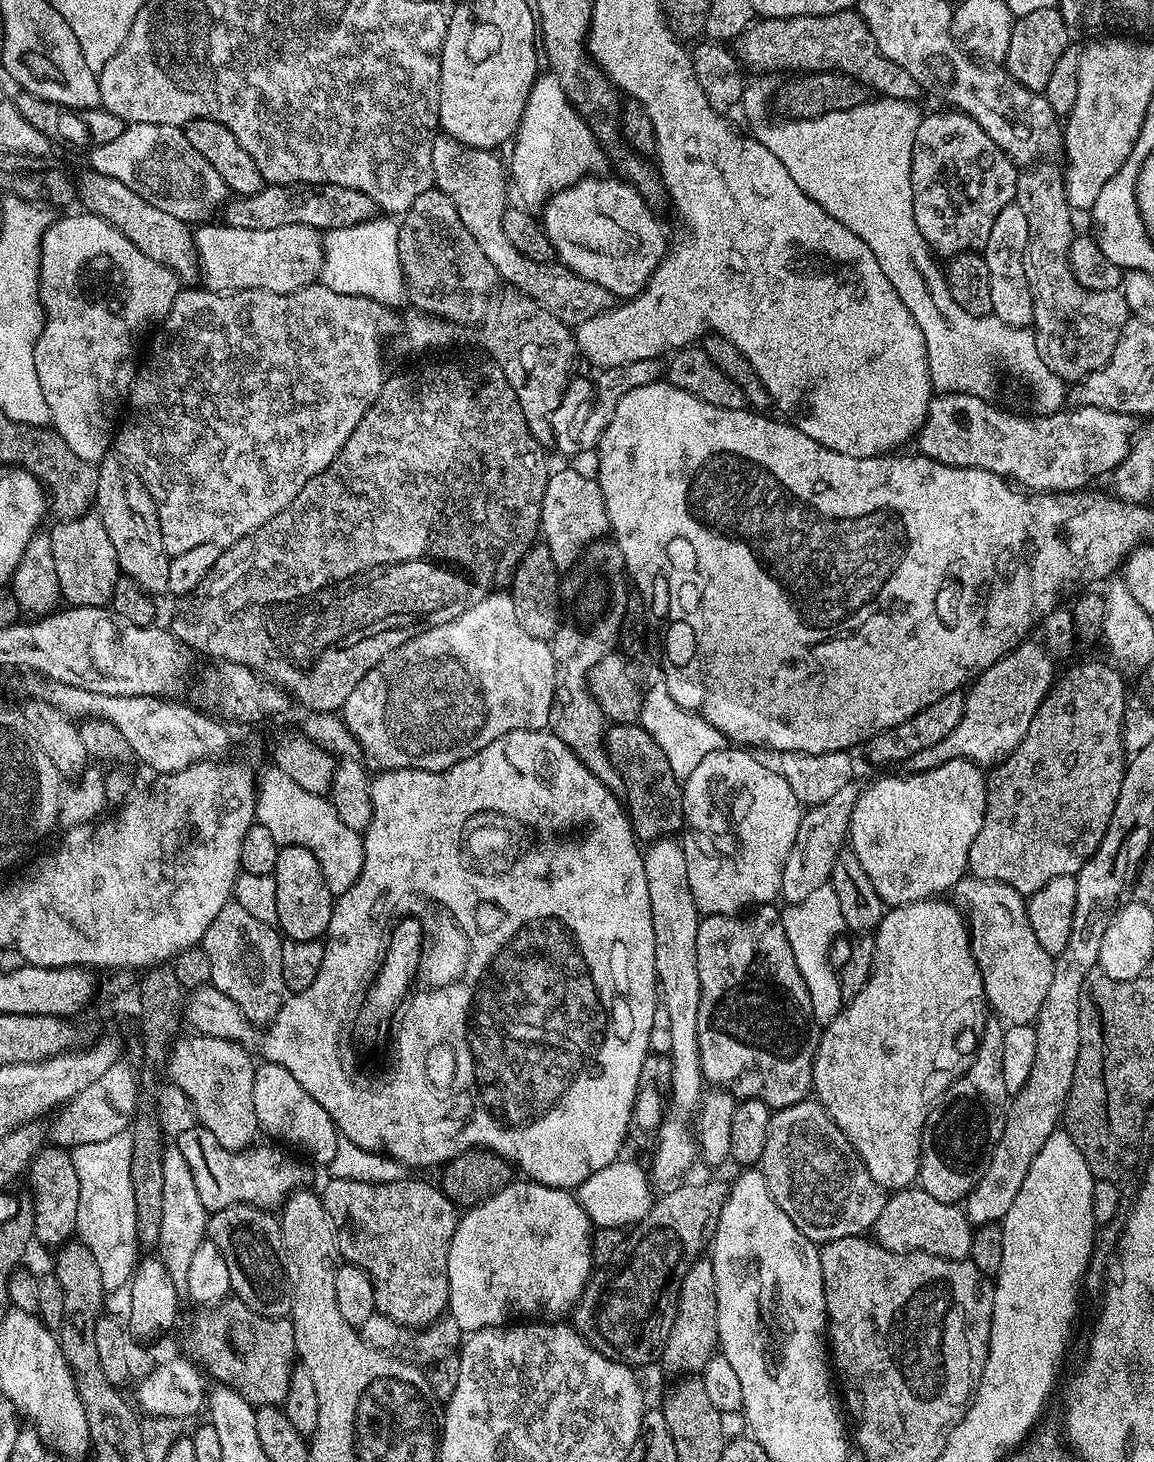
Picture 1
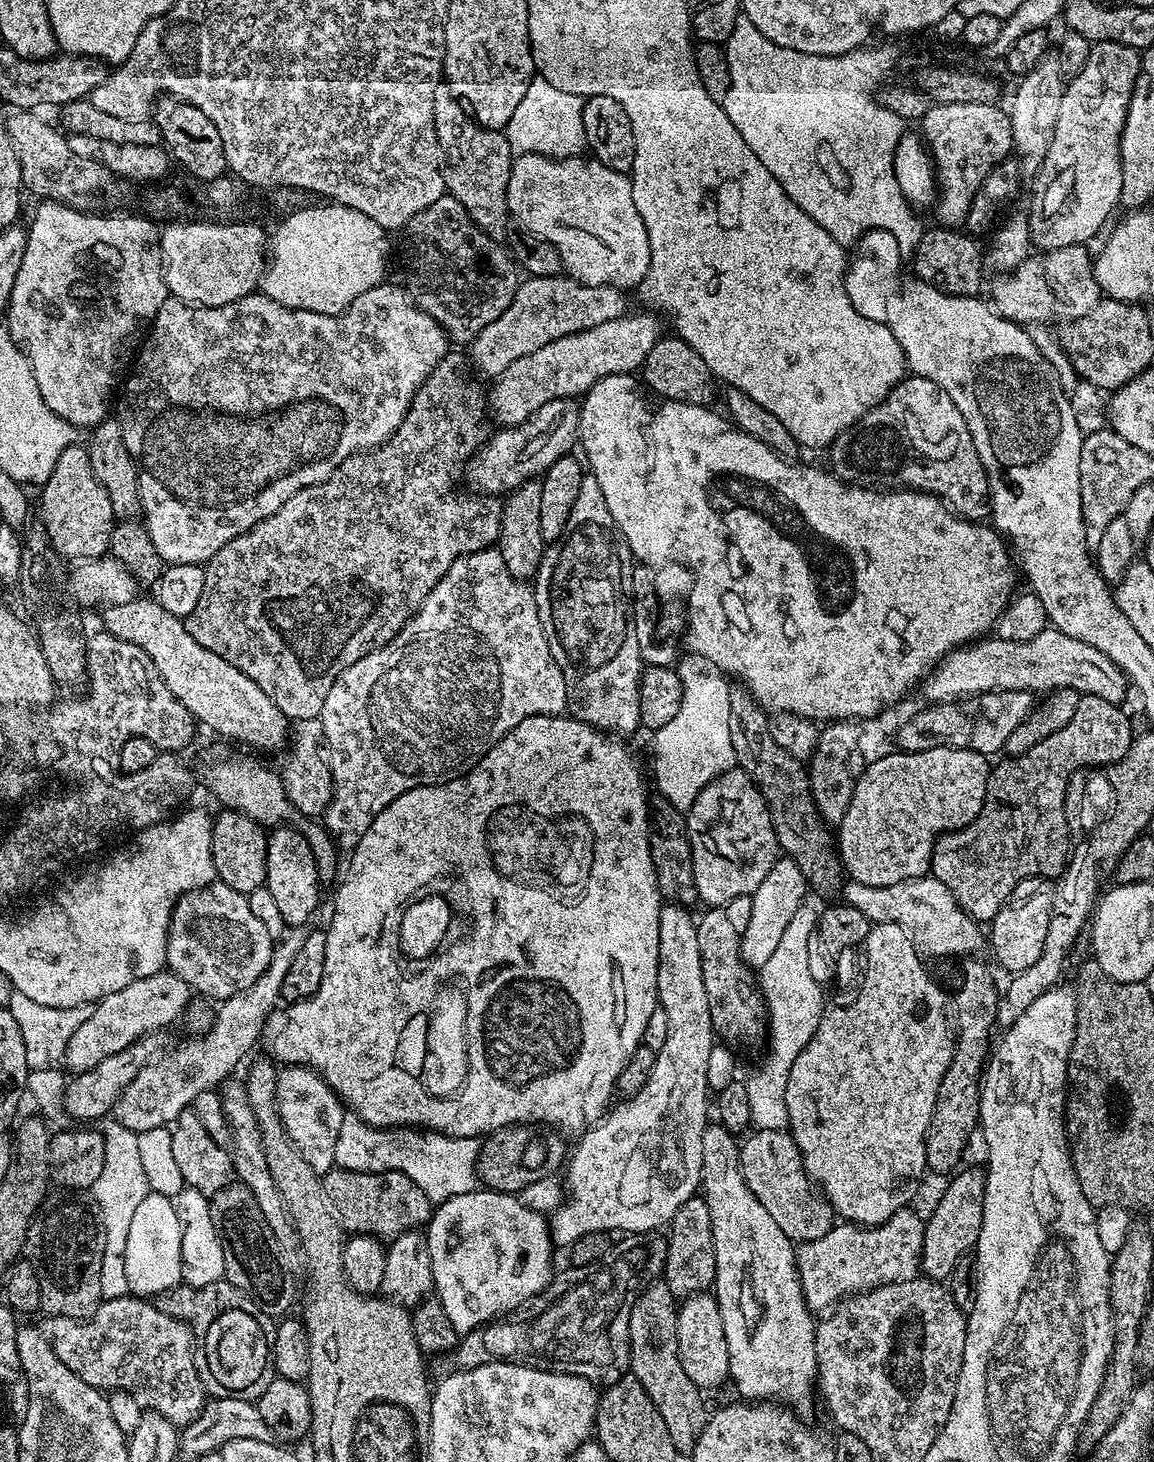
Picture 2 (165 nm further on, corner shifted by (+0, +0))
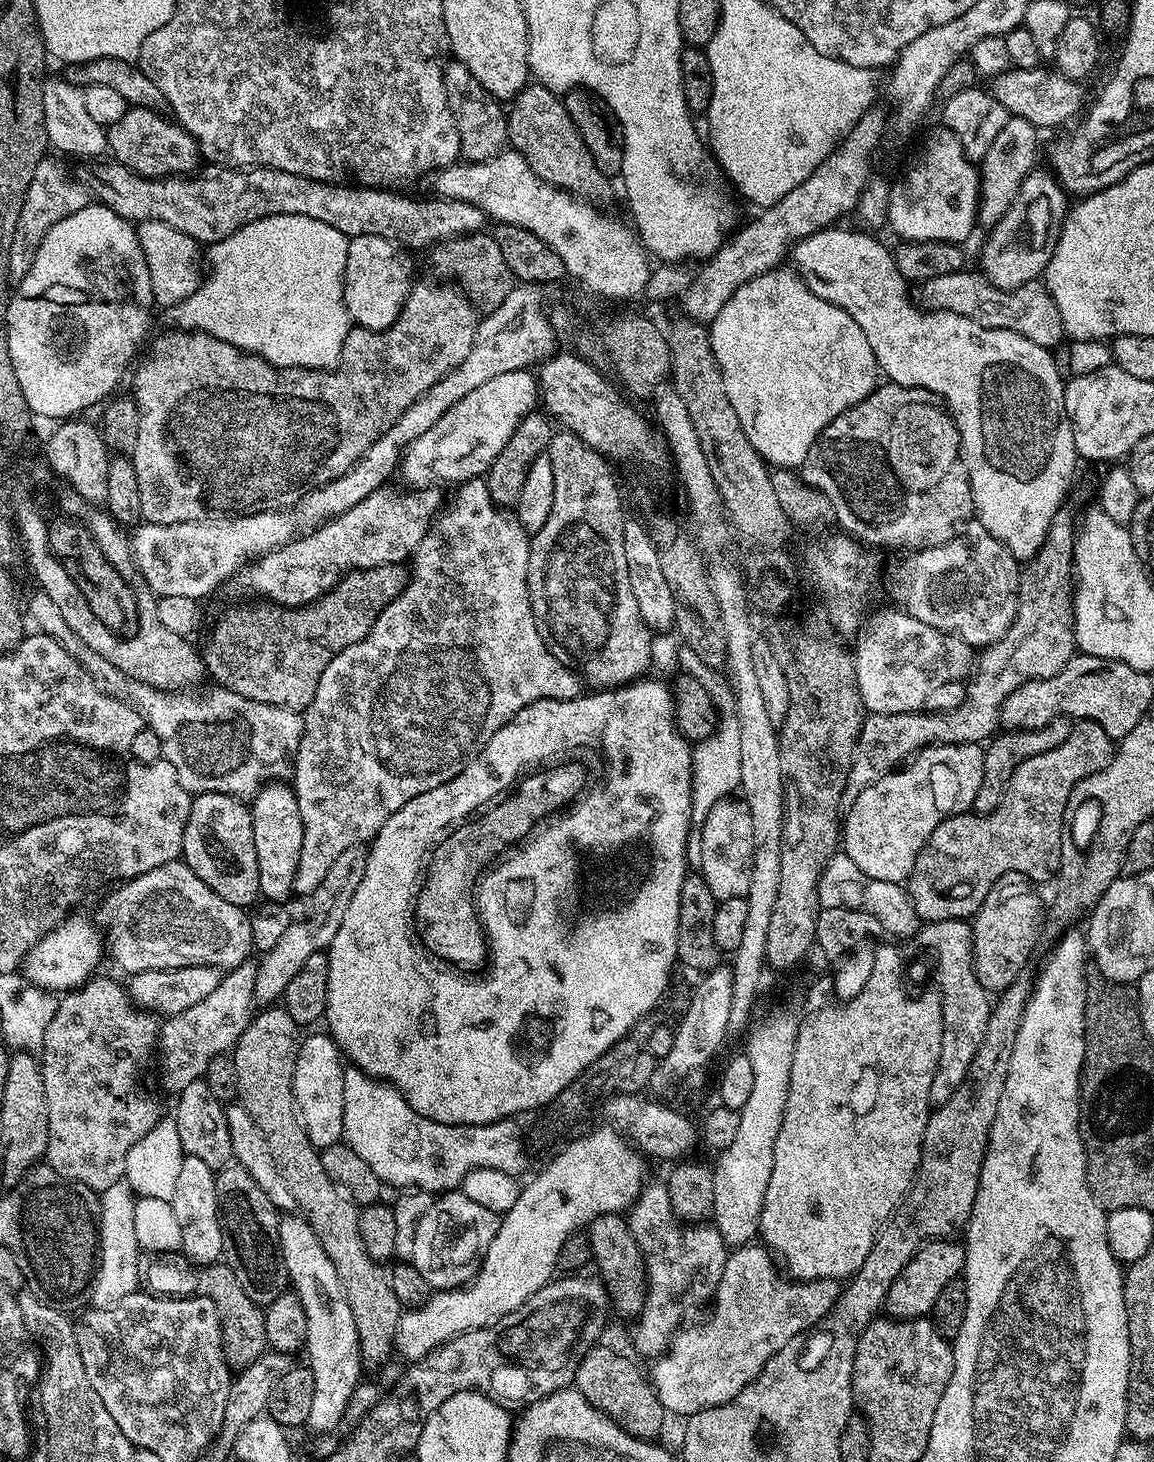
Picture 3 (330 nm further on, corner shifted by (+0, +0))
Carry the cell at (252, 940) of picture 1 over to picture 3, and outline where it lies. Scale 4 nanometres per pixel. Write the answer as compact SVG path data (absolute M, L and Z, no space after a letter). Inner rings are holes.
M183 859L168 861L148 873L125 880L116 889L104 904L104 920L108 923L106 948L109 953L112 951L113 962L127 974L194 966L231 970L245 963L251 957L248 955L253 955L249 913L214 894Z

